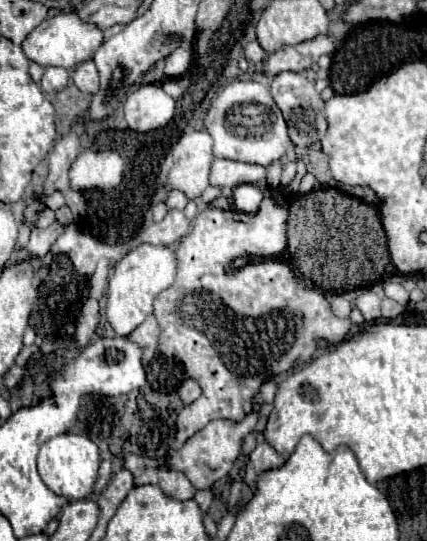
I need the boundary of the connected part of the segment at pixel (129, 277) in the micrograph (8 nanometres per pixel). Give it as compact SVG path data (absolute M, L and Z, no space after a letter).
M143 242L123 258L123 262L109 278L109 292L107 292L107 306L105 306L109 324L115 330L115 334L119 336L131 334L153 312L153 298L175 282L177 264L179 262L173 246L165 246L165 244Z

